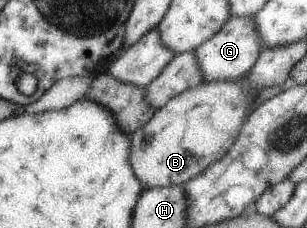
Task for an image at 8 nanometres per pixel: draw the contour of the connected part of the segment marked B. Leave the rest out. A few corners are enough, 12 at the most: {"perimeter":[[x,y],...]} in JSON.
{"perimeter":[[202,81],[130,136],[142,189],[222,159],[257,94]]}

